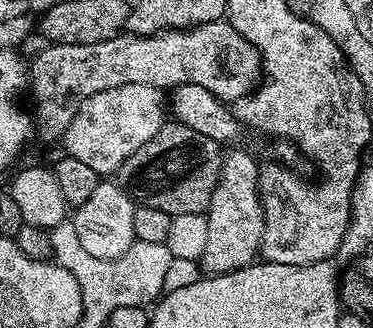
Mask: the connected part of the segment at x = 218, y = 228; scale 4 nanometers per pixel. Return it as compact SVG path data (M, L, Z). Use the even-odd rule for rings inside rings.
M227 150L222 157L220 177L212 193L210 207L204 212L208 221L208 242L200 260L207 276L223 275L241 267L249 267L259 258L266 218L262 212L262 196L258 193L257 163L246 151Z

